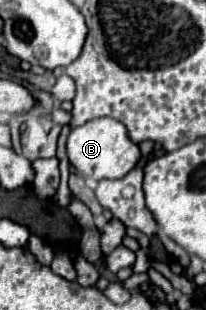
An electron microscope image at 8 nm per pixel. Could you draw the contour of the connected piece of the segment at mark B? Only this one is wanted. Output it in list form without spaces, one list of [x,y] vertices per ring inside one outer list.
[[[100,117],[92,119],[80,127],[74,127],[66,141],[66,153],[70,159],[70,165],[80,175],[90,175],[94,179],[120,179],[124,177],[140,159],[140,149],[128,139],[126,127],[112,119],[112,117]]]

